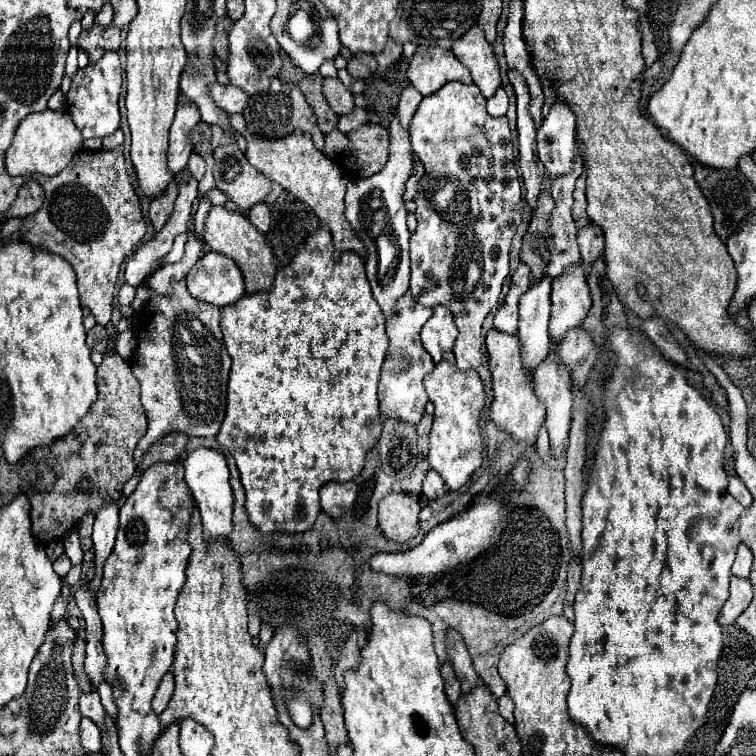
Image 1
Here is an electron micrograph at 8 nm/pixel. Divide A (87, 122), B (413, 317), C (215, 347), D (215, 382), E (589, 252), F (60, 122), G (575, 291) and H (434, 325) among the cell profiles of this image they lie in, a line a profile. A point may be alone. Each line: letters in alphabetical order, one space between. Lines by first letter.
A
B
C D
E
F
G
H

